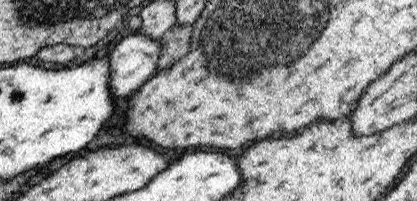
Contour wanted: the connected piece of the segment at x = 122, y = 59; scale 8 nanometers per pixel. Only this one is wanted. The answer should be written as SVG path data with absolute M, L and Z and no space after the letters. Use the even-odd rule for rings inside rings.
M130 34L108 54L110 95L126 100L158 72L160 45L142 35Z

